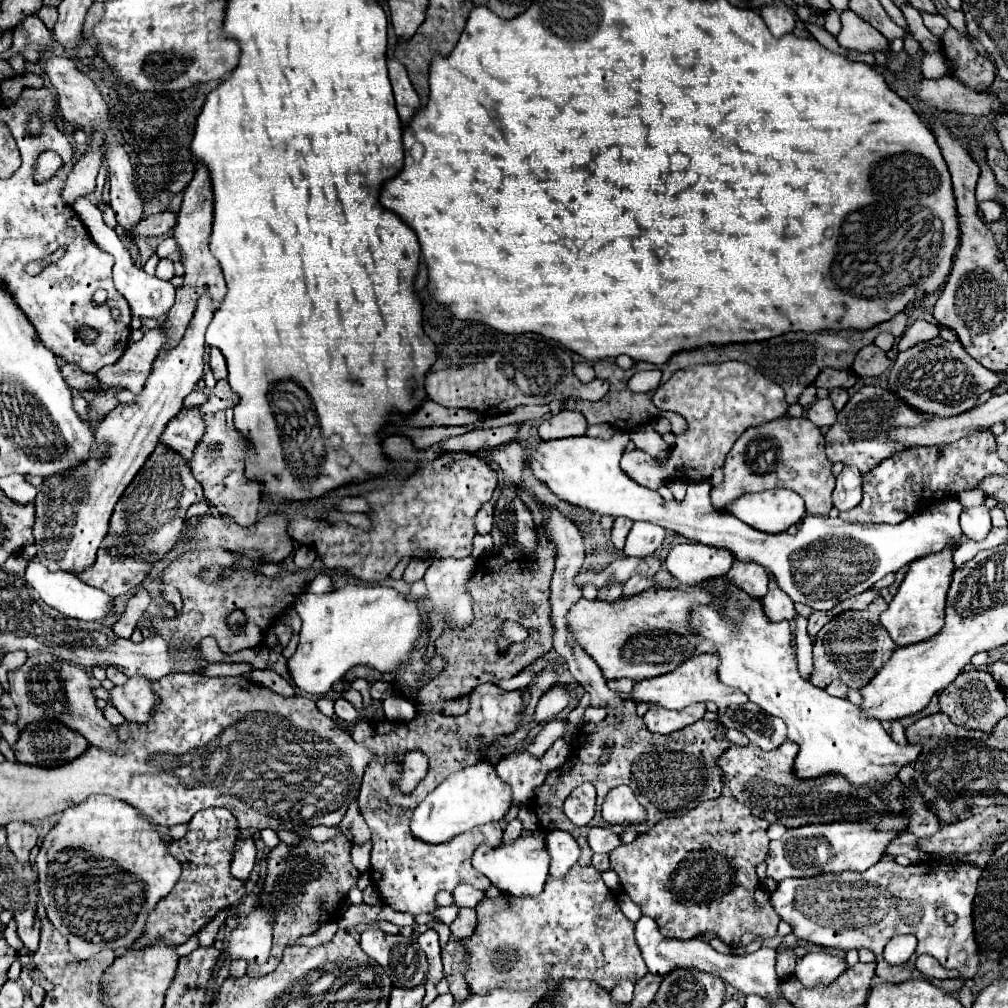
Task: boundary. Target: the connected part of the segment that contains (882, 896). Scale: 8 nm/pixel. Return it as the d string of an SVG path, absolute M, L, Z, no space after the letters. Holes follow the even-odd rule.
M880 860L866 872L842 872L842 874L820 874L812 878L786 878L778 884L778 888L772 892L770 900L778 916L782 916L784 922L792 926L792 932L810 944L818 944L822 948L838 948L838 950L852 950L852 948L868 948L876 954L876 976L880 976L884 982L904 982L912 978L922 978L922 974L916 970L914 960L920 954L934 956L942 968L960 972L960 978L946 978L946 980L934 980L936 986L940 986L946 992L954 992L962 988L962 980L972 978L978 970L978 948L974 940L972 902L976 896L976 882L980 878L982 870L974 868L970 864L912 864L912 866L898 866L894 860ZM954 912L957 918L952 926L944 922L944 914ZM896 934L914 934L918 938L918 950L916 956L912 956L906 964L892 966L884 960L882 950Z

